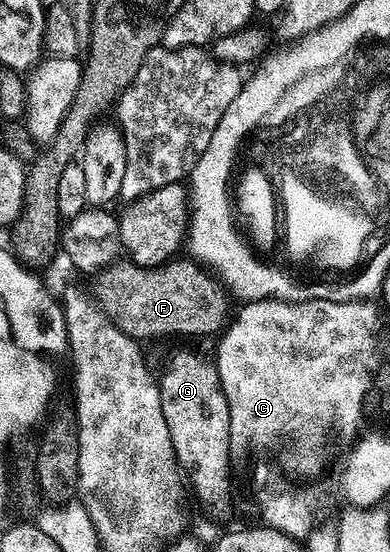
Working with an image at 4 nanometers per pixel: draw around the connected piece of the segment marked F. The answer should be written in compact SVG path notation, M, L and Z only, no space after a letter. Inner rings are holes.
M115 260L97 271L93 301L130 338L145 340L162 338L165 334L217 335L228 322L227 291L199 263L178 261L171 260L160 266L138 266L129 260Z

